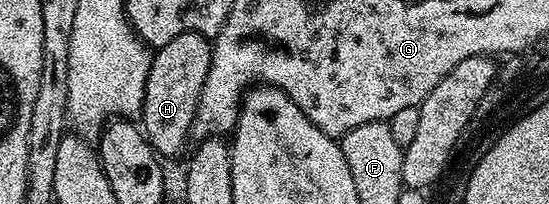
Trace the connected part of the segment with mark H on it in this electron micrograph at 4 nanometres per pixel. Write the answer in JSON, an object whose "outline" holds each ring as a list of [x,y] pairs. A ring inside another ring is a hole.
{"outline":[[[185,32],[153,53],[148,82],[144,86],[140,127],[159,157],[180,155],[186,139],[191,139],[200,90],[204,86],[204,78],[208,78],[212,60],[211,47],[207,37]]]}

